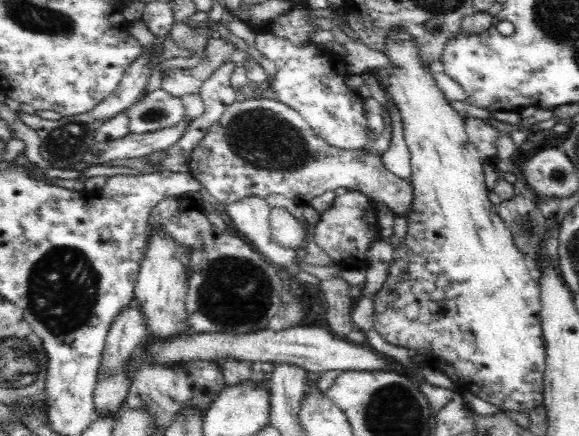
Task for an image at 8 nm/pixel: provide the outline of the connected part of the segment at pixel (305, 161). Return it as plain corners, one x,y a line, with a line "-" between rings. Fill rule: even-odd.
263,95
258,99
246,96
244,102
234,101
206,133
189,156
188,170
221,206
250,195
265,199
270,194
282,194
304,206
324,192
344,186
386,206
394,217
406,219
412,212
411,181
388,171
382,155
371,155
365,149
349,151
330,146
297,110
278,99

